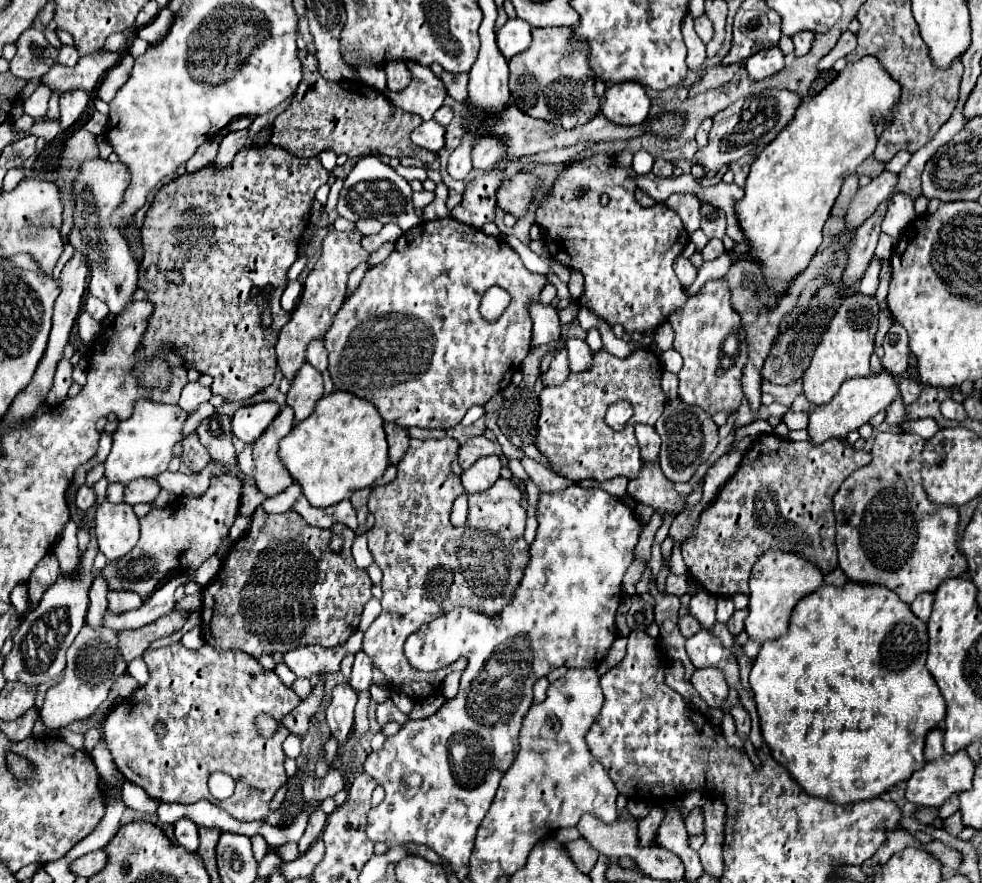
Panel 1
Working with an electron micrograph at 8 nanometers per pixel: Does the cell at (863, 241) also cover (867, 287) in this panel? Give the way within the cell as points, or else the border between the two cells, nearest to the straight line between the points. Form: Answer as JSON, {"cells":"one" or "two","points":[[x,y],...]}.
{"cells":"two","points":[[857,284],[862,280],[862,277],[864,276],[866,269],[869,267],[871,260],[873,260],[875,256]]}

